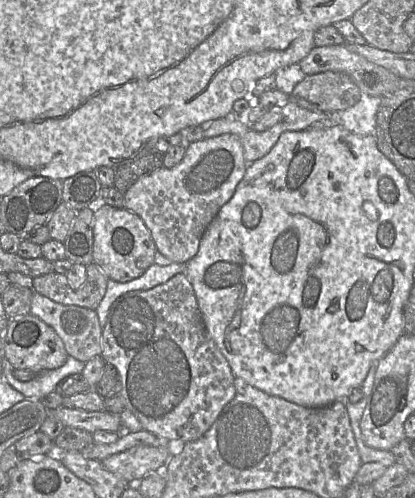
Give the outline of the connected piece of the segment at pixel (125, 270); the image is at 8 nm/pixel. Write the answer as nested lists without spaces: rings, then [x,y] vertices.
[[[104,204],[94,213],[93,263],[107,278],[129,282],[144,274],[155,263],[156,244],[143,220],[126,208]]]

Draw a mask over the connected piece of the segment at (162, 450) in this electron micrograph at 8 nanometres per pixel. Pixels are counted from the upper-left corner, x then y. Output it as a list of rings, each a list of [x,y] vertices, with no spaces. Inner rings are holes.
[[[136,446],[101,461],[103,467],[128,482],[155,471],[170,457],[168,446]]]

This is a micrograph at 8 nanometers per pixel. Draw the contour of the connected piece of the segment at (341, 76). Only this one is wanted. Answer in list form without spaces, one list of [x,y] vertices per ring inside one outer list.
[[[326,71],[306,77],[293,89],[290,101],[311,111],[335,112],[355,105],[361,90],[342,72]]]

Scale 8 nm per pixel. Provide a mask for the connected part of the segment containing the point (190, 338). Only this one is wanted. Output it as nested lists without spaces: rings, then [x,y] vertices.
[[[184,272],[178,273],[167,282],[159,284],[149,290],[130,291],[116,299],[109,310],[109,314],[102,330],[102,358],[106,363],[114,366],[121,381],[120,394],[125,400],[126,409],[131,411],[141,423],[143,430],[151,432],[158,437],[169,440],[195,441],[202,437],[218,418],[223,408],[237,394],[234,386],[235,376],[215,341],[208,333],[200,311],[192,284]]]

